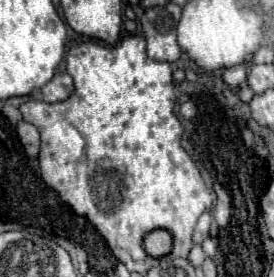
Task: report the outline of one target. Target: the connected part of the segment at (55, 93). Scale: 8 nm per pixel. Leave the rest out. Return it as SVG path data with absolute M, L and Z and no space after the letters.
M61 73L61 75L55 75L43 89L41 89L41 95L43 95L43 101L45 103L61 103L61 101L67 101L73 93L73 79L71 75L67 73Z

